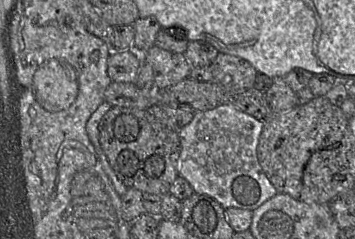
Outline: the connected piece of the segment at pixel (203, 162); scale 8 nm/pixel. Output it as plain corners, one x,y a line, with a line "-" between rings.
231,103
195,112
193,119
178,130
181,143
179,175
188,181
195,193
210,196
224,209
234,207
255,210
277,194
277,190
267,178
257,158
257,146
263,127
264,122
244,113

